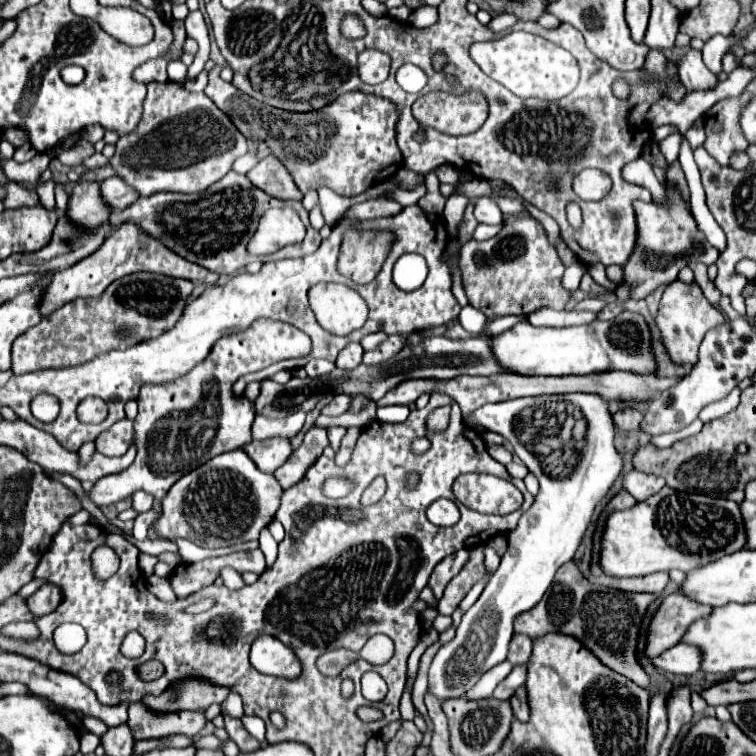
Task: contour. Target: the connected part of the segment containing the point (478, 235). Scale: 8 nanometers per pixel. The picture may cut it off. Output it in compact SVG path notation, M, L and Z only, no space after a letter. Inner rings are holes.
M478 224L478 228L476 228L474 234L472 234L472 240L476 240L476 242L480 242L480 240L488 240L488 238L492 238L494 234L498 234L498 230L500 230L500 226Z

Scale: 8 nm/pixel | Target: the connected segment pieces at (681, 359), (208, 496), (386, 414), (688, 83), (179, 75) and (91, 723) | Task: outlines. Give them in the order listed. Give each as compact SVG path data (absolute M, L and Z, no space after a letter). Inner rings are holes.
M674 280L672 284L666 286L662 300L660 300L660 310L656 316L656 322L662 332L664 346L670 354L670 358L678 364L694 364L698 360L698 346L708 332L708 328L714 328L716 324L722 324L726 318L720 310L716 310L706 296L702 294L698 284L684 284L680 280Z
M232 450L224 452L220 456L214 456L200 468L192 470L188 476L182 476L166 494L162 500L162 516L154 524L156 536L160 540L178 540L186 538L190 542L196 542L204 548L220 548L220 546L234 546L248 540L258 540L258 534L262 528L266 528L280 506L280 494L282 488L276 484L276 478L272 474L264 474L258 470L258 466L252 462L252 458L244 450Z
M390 405L386 408L378 408L378 420L380 422L402 422L406 420L410 414L408 406L405 405Z
M688 48L684 56L678 60L678 72L680 72L680 82L688 90L706 90L716 86L716 76L704 66L702 62L702 52Z
M176 60L170 62L168 66L168 74L170 74L171 81L182 81L185 79L188 67L181 61Z
M91 716L82 718L82 725L87 732L94 733L99 737L104 735L108 730L108 727L101 720Z

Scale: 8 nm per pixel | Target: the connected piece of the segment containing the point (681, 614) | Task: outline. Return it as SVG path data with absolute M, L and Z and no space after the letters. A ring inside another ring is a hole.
M680 592L666 596L650 624L646 654L650 658L660 656L664 650L672 648L682 640L690 624L694 624L700 618L708 618L710 614L712 614L712 606L690 600Z

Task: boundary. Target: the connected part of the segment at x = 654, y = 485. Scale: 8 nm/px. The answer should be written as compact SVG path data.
M636 470L624 476L624 490L628 490L638 502L648 500L664 488L664 480L654 480L652 476L636 476Z

